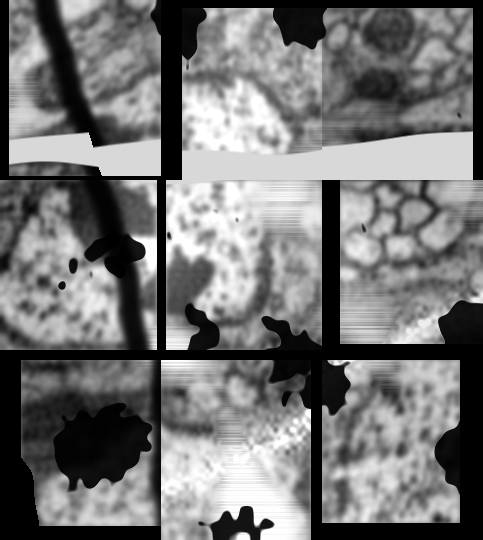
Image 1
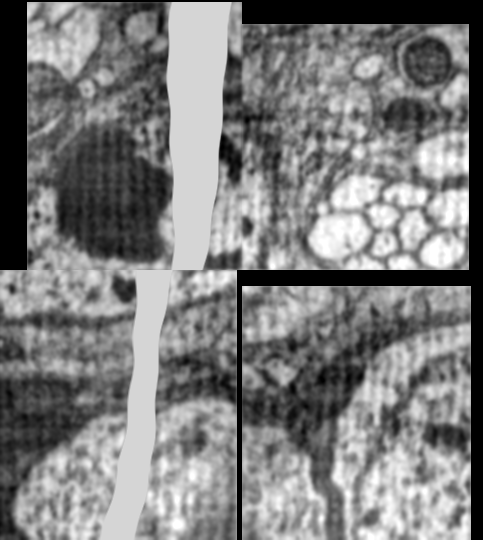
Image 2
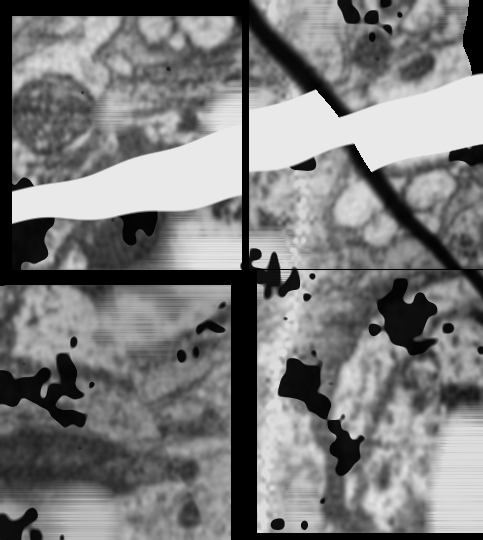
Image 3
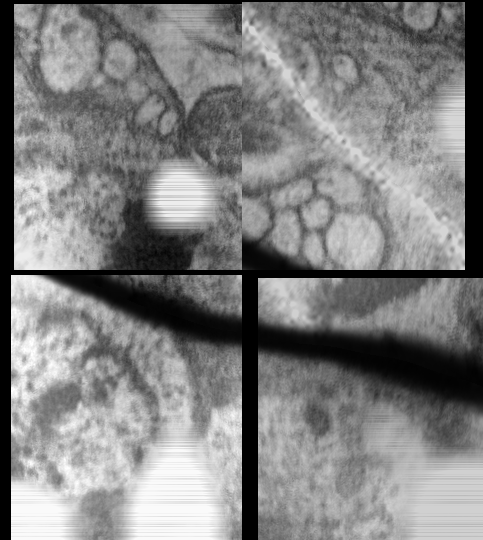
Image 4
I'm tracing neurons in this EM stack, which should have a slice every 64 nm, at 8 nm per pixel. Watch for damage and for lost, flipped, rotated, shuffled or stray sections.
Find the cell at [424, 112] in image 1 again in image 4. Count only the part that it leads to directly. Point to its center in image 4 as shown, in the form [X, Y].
[260, 158]

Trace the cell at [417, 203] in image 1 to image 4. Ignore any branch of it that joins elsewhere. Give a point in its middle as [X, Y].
[286, 237]

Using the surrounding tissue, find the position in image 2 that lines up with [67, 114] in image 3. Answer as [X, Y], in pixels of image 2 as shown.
[41, 98]

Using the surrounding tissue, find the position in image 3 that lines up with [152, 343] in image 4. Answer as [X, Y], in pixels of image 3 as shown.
[372, 350]

